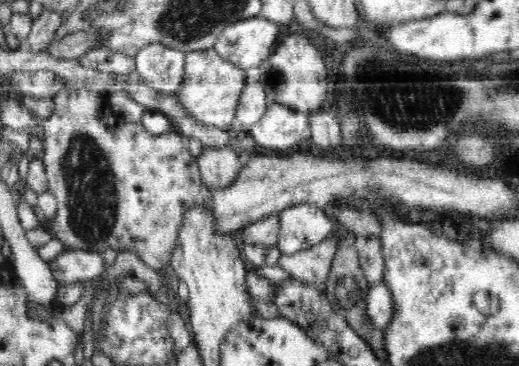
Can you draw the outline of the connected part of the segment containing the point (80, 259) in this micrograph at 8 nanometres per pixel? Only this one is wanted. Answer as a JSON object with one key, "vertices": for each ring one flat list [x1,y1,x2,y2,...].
{"vertices":[[64,251,49,261,54,279,59,284,73,284,82,280,89,280,108,272,109,266,103,262,100,254,85,251]]}

